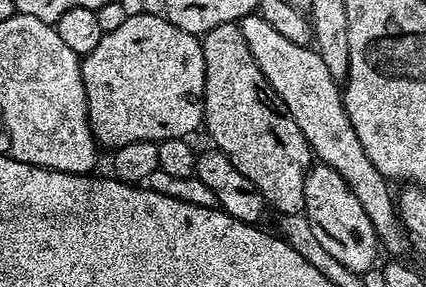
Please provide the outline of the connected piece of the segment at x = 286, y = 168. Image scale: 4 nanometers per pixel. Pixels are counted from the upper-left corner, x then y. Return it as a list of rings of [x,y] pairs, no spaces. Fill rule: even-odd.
[[[237,23],[221,24],[208,30],[201,41],[206,67],[202,119],[204,132],[210,135],[209,143],[223,152],[232,166],[236,166],[236,170],[240,170],[240,174],[244,174],[244,178],[248,178],[248,182],[262,192],[267,205],[275,213],[281,214],[286,208],[305,213],[304,182],[312,167],[310,147],[276,90],[272,90],[268,78],[264,78],[260,66],[256,66],[256,58],[252,58],[252,50],[248,50],[248,42],[244,42],[241,27]]]

